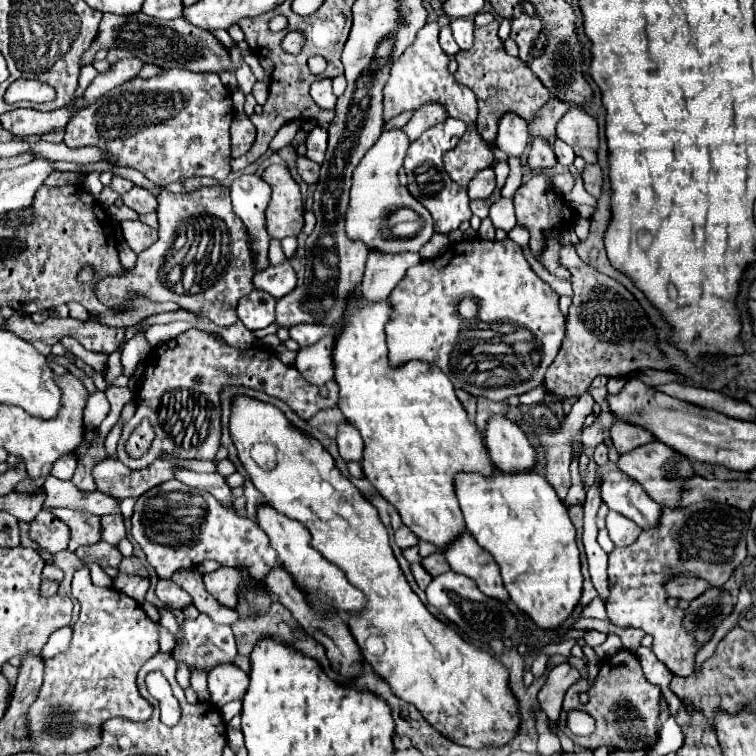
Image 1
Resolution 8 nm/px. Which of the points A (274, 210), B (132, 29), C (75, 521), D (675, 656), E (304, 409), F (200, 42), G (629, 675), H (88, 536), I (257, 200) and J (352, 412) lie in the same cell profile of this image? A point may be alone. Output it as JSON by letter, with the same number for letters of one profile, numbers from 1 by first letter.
{"A":1,"B":2,"C":3,"D":4,"E":5,"F":2,"G":6,"H":3,"I":7,"J":8}

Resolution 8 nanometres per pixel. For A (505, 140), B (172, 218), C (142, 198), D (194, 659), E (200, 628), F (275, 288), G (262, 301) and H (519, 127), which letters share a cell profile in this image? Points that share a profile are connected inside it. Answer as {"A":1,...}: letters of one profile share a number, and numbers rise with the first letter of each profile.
{"A":1,"B":2,"C":3,"D":4,"E":4,"F":5,"G":6,"H":1}

